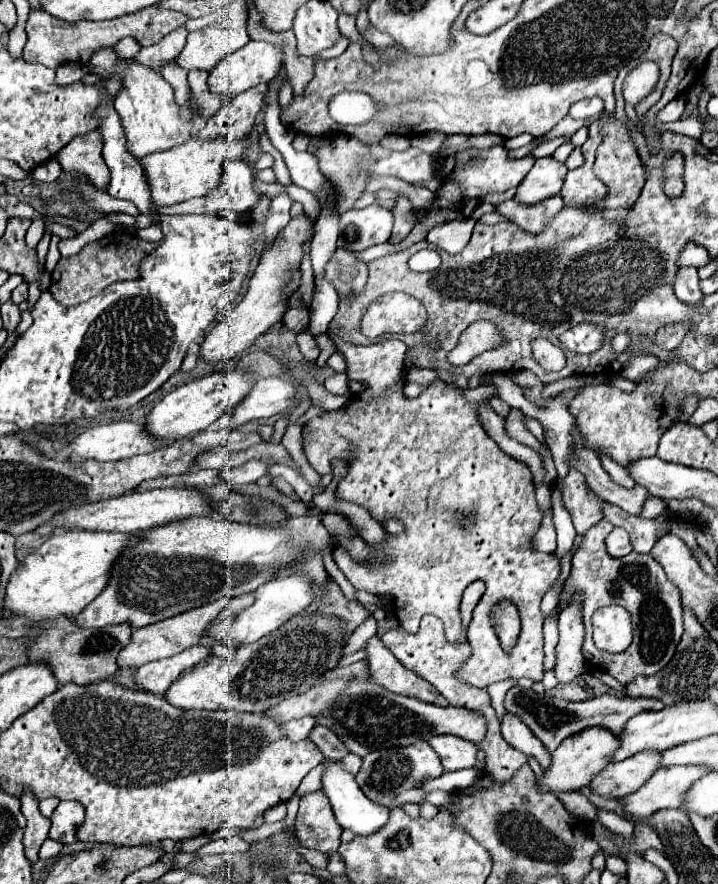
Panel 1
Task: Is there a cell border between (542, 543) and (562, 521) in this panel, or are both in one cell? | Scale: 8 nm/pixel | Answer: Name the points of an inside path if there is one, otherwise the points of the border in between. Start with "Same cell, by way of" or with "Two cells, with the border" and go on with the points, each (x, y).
Two cells, with the border (552, 509), (553, 524), (555, 526), (557, 535), (557, 549), (554, 554)

